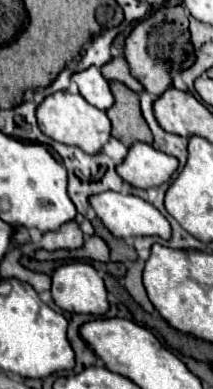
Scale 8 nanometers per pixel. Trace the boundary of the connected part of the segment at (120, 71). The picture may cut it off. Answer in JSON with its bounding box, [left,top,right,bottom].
[101,57,143,93]

